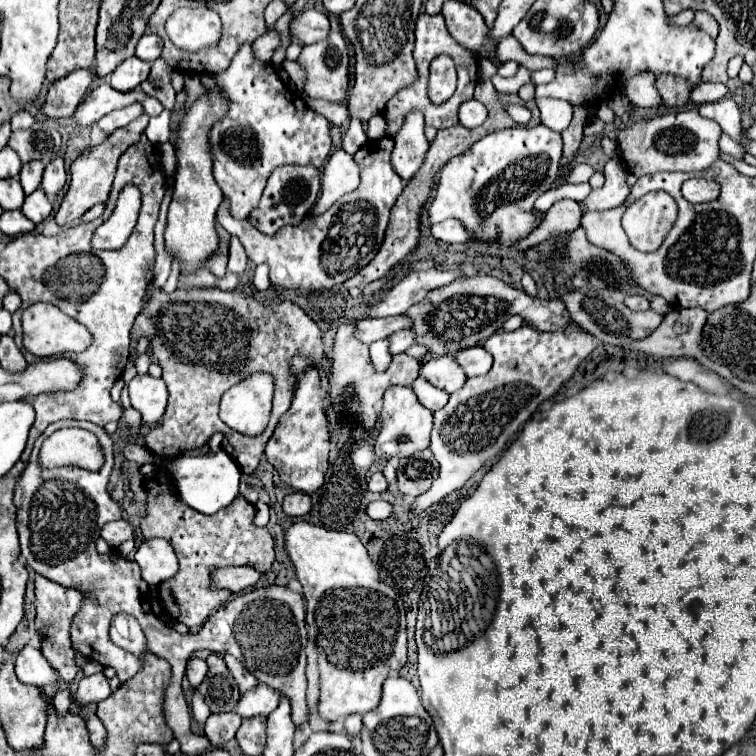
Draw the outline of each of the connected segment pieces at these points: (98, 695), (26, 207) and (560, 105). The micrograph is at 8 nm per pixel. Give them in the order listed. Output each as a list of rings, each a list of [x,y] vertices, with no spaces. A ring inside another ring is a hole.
[[[94,674],[82,678],[82,688],[76,692],[76,702],[102,702],[112,694],[108,678],[104,674]]]
[[[38,188],[36,192],[32,192],[32,194],[26,196],[26,200],[24,200],[24,204],[22,204],[20,210],[22,210],[24,216],[30,218],[34,224],[40,224],[42,220],[46,220],[46,218],[50,216],[52,204],[50,204],[50,200],[46,198],[46,194]]]
[[[552,98],[536,100],[540,111],[540,120],[546,128],[554,132],[562,132],[568,128],[572,120],[572,106],[567,101]]]

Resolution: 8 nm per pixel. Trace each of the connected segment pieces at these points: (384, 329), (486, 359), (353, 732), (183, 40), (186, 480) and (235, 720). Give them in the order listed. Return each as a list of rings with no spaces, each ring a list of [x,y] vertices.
[[[390,316],[390,318],[374,318],[374,320],[356,320],[354,322],[354,332],[356,338],[364,344],[372,344],[376,340],[384,340],[390,334],[410,328],[412,322],[406,316]]]
[[[472,346],[466,350],[460,350],[454,360],[460,364],[460,368],[466,372],[468,378],[488,374],[492,368],[492,356],[482,346]]]
[[[352,714],[346,718],[346,734],[350,736],[358,736],[362,730],[362,716],[360,714]]]
[[[178,8],[166,22],[170,40],[188,52],[214,46],[221,37],[221,19],[208,8]]]
[[[216,452],[216,454],[204,454],[204,456],[176,456],[168,462],[162,464],[164,470],[168,470],[168,474],[172,476],[176,494],[194,510],[202,512],[202,514],[214,514],[220,508],[228,506],[236,494],[238,494],[238,482],[240,482],[240,468],[238,464],[224,452]]]
[[[226,712],[226,714],[210,714],[210,718],[206,720],[206,738],[210,740],[212,746],[220,748],[224,746],[228,740],[232,740],[240,728],[242,718],[234,712]]]

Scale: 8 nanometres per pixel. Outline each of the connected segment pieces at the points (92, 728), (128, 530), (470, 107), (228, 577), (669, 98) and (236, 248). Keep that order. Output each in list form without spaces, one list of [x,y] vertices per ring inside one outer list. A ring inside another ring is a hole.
[[[88,714],[86,718],[86,726],[88,726],[88,734],[90,734],[90,742],[96,746],[96,748],[102,748],[104,746],[104,726],[100,722],[100,718],[96,714]]]
[[[118,520],[118,522],[110,522],[102,528],[100,536],[108,542],[110,548],[118,548],[122,542],[132,540],[134,538],[134,530],[126,520]]]
[[[468,100],[468,102],[460,104],[458,120],[460,120],[460,124],[464,128],[472,130],[472,128],[484,124],[484,120],[486,120],[486,108],[478,100]]]
[[[240,566],[240,568],[222,568],[214,574],[212,582],[218,586],[218,588],[232,588],[234,594],[254,586],[258,580],[262,578],[260,572],[256,572],[256,568],[252,566]]]
[[[668,74],[658,76],[656,86],[662,96],[662,104],[666,108],[678,108],[690,104],[692,88],[688,88],[688,80],[684,80],[682,76],[668,76]]]
[[[230,238],[230,260],[228,260],[228,272],[232,274],[242,274],[246,270],[248,264],[248,256],[242,248],[242,244],[238,242],[238,238]]]

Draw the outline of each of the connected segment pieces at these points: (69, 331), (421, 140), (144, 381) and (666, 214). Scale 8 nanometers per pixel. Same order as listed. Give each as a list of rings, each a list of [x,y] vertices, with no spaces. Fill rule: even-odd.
[[[38,302],[28,306],[22,314],[22,342],[24,348],[40,358],[60,356],[64,352],[82,352],[90,346],[90,332],[85,326],[80,326],[74,318],[64,316],[54,304]]]
[[[412,110],[400,126],[400,132],[396,132],[392,150],[392,166],[404,182],[408,182],[422,166],[426,152],[428,140],[424,136],[424,114],[420,110]]]
[[[136,376],[128,384],[130,402],[142,416],[142,426],[154,426],[162,416],[168,402],[168,390],[162,378]]]
[[[648,192],[648,196],[630,204],[622,216],[622,228],[630,244],[640,252],[658,250],[676,220],[676,210],[676,202],[668,192]]]

